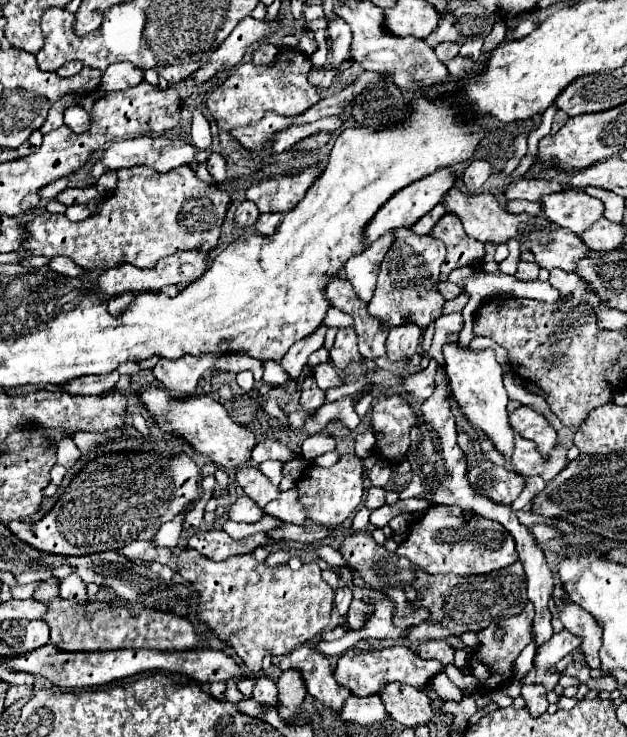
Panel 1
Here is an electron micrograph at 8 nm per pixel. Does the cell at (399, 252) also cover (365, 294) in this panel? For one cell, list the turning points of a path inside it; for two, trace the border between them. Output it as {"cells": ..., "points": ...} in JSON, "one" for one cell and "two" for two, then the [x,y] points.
{"cells":"two","points":[[369,303],[376,288],[378,267],[381,265],[385,254],[389,251],[394,240],[392,231]]}

